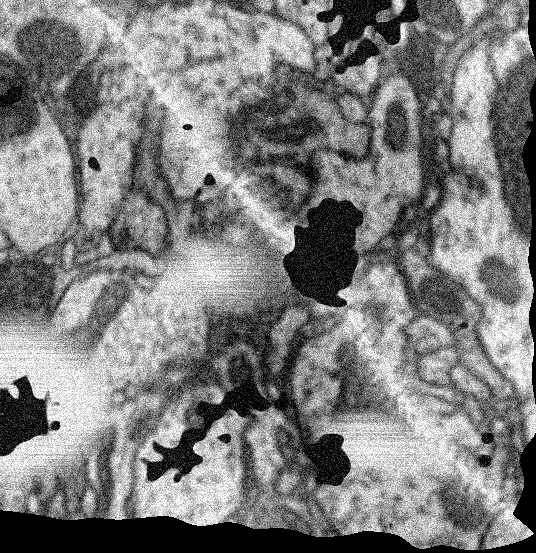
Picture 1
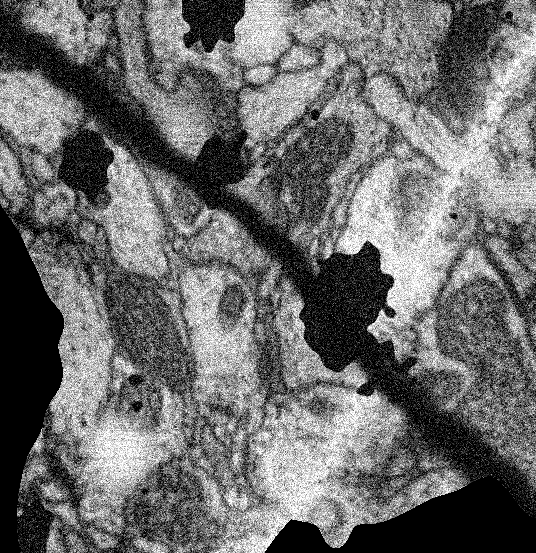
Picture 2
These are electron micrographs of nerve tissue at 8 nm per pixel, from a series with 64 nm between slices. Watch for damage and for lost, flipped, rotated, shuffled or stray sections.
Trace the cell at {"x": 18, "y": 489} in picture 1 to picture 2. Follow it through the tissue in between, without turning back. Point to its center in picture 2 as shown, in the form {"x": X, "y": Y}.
{"x": 143, "y": 423}

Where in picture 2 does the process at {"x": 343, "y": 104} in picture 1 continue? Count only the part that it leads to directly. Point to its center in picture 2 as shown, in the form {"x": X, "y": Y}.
{"x": 403, "y": 150}

